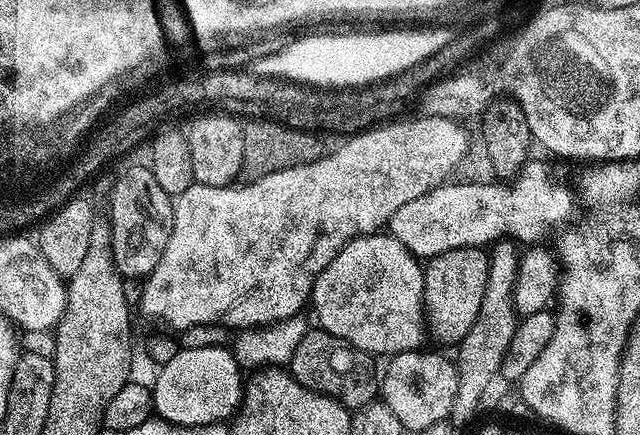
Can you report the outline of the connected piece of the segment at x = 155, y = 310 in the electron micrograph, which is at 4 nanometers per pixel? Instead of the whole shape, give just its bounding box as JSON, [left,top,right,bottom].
[138,114,467,331]

